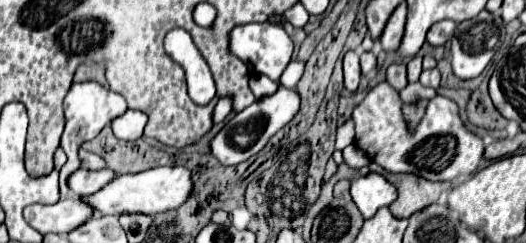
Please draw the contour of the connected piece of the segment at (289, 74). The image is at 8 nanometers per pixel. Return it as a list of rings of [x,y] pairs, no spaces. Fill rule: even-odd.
[[[290,61],[288,67],[284,69],[282,77],[280,77],[280,83],[284,87],[296,87],[296,83],[300,81],[300,77],[304,73],[304,65],[306,65],[304,61]]]

